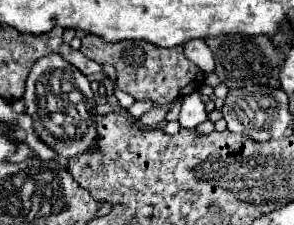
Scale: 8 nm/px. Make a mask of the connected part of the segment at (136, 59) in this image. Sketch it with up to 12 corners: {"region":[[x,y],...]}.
{"region":[[82,38],[82,54],[118,72],[118,88],[156,106],[198,92],[184,48]]}

